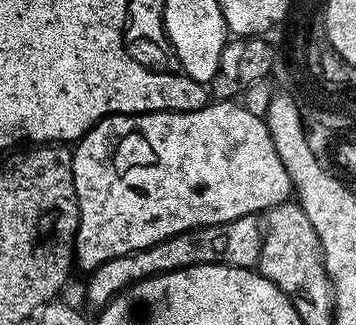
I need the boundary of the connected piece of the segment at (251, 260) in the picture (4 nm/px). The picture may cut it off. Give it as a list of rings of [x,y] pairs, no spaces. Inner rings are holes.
[[[254,214],[229,220],[225,224],[209,224],[181,232],[172,238],[161,240],[147,250],[138,250],[113,260],[105,260],[98,268],[90,271],[87,282],[87,302],[94,308],[102,308],[122,294],[128,286],[151,278],[154,274],[168,274],[181,268],[201,264],[221,264],[250,270],[258,267],[259,249],[263,243],[263,227]]]

